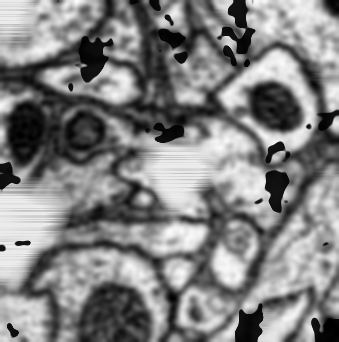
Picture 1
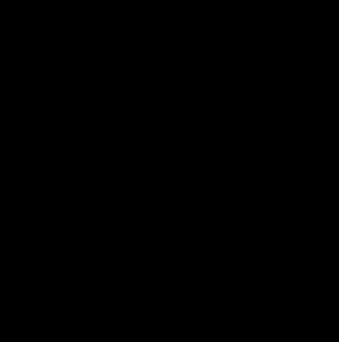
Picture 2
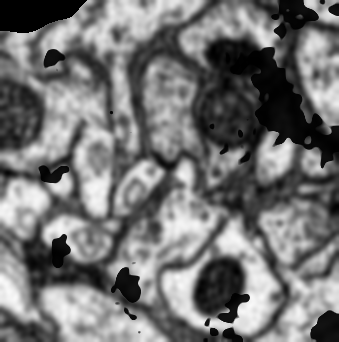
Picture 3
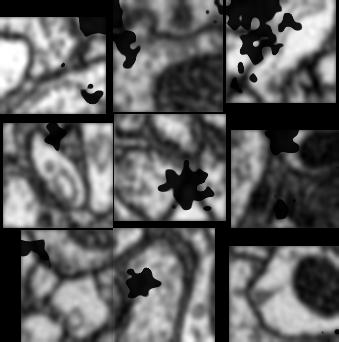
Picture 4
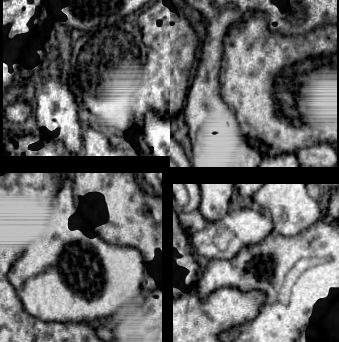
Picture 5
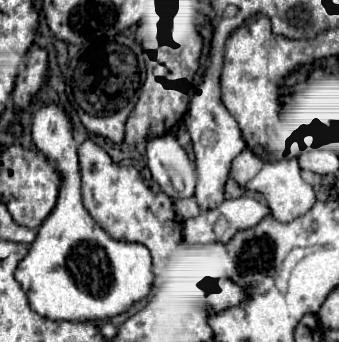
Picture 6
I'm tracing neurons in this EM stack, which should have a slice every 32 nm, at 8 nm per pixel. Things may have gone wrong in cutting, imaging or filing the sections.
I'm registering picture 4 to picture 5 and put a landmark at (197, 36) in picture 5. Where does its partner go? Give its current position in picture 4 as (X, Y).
(189, 268)

